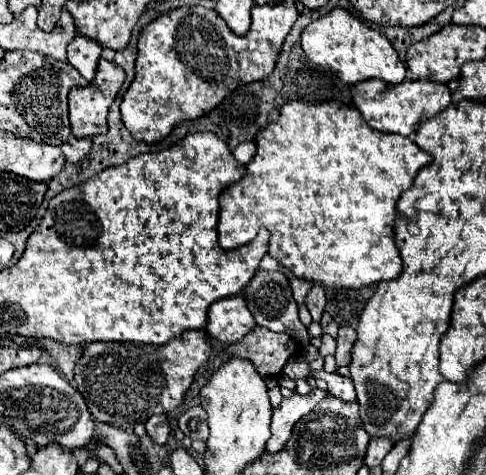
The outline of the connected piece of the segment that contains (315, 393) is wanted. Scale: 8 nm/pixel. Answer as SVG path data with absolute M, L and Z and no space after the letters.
M312 390L308 396L302 394L292 394L290 398L284 398L278 408L272 410L272 436L266 442L266 452L274 454L280 452L286 444L286 440L292 434L292 426L308 412L314 410L314 406L326 396L322 390Z

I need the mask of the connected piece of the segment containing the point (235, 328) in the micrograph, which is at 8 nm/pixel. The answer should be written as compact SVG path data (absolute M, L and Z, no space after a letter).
M244 296L218 300L208 310L206 334L216 342L238 342L252 330L252 326L252 314L248 314L248 308L244 306Z

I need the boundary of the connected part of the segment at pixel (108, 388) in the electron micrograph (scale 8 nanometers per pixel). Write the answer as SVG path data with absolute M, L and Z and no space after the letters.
M188 330L164 346L132 342L92 342L76 362L72 386L84 396L92 420L130 428L154 414L168 414L182 404L196 370L212 358L204 330Z

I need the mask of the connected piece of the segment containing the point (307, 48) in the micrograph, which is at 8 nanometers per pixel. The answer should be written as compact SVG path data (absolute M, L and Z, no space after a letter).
M334 8L326 16L310 22L302 32L302 50L314 64L334 70L346 84L356 84L370 78L382 78L388 84L398 84L406 78L406 68L388 38L368 28L344 8Z

